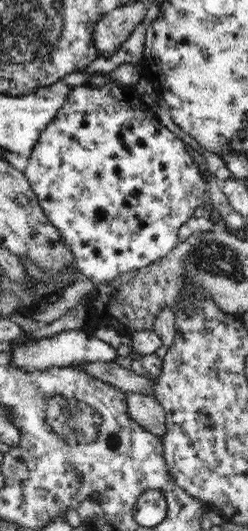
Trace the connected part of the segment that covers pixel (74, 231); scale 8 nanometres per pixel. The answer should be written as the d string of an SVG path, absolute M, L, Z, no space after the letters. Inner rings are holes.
M113 83L105 84L99 88L89 84L71 87L63 108L43 129L43 132L40 132L39 140L30 154L29 164L27 164L24 174L30 181L31 188L38 197L43 212L46 213L47 220L50 220L50 223L58 229L63 240L69 244L71 252L74 253L75 264L78 265L80 274L89 276L99 286L101 283L110 283L110 280L117 279L124 272L149 267L156 260L162 259L167 253L172 251L172 248L177 244L179 227L185 224L191 218L193 212L207 201L207 184L203 181L200 170L185 145L181 139L175 137L159 121L155 109L147 107L141 101L140 95L133 85L119 83L117 86L117 84Z

